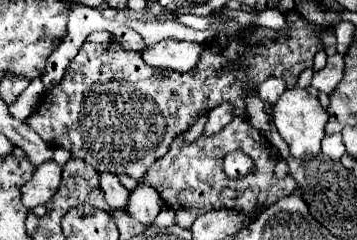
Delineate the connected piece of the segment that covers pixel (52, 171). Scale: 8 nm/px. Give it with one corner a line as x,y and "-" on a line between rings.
46,161
46,165
40,165
34,171
32,179
22,185
22,203
28,211
32,211
36,205
46,205
46,201
56,193
60,185
60,173
62,167
58,167
54,161

